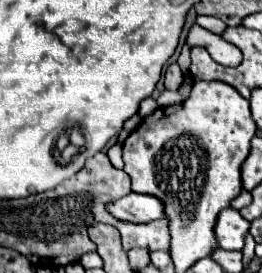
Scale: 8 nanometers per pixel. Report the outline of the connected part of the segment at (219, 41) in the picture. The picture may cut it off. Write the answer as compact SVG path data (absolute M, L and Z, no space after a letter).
M197 23L189 29L189 35L187 35L187 45L189 47L195 47L195 45L201 45L209 51L209 55L221 63L221 65L229 65L229 67L235 67L241 63L241 51L227 43L221 35L215 35L203 27L199 27Z

